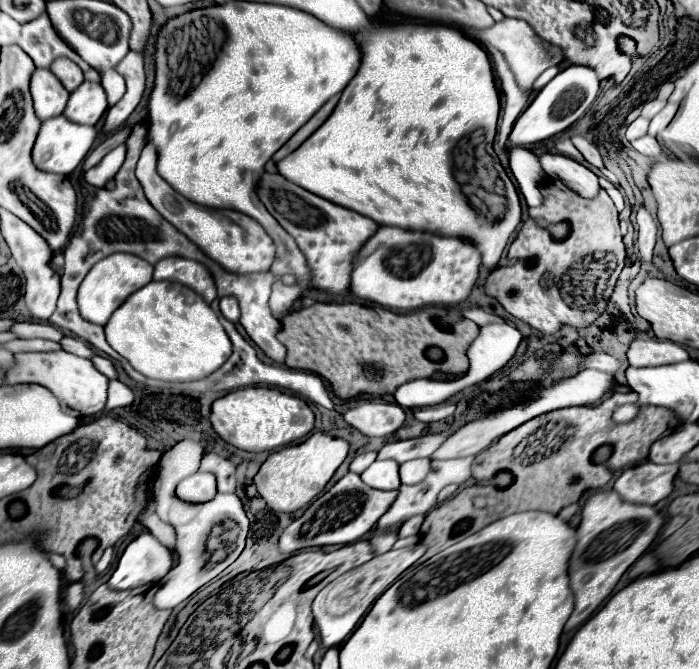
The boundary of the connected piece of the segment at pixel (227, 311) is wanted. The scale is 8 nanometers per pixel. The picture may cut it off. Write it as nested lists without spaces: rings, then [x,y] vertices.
[[[224,296],[220,298],[220,312],[234,324],[238,324],[238,318],[240,318],[240,306],[238,306],[238,300],[234,296]]]

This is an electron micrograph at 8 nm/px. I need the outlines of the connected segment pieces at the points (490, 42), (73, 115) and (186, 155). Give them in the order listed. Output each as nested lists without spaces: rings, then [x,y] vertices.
[[[506,18],[502,22],[496,22],[492,28],[484,30],[484,32],[470,32],[466,28],[460,28],[462,32],[466,32],[470,38],[480,40],[484,46],[496,46],[498,50],[502,50],[502,54],[506,56],[512,72],[516,74],[516,80],[522,88],[532,88],[534,80],[550,66],[560,64],[562,62],[562,50],[544,42],[524,20],[516,20],[516,18]]]
[[[86,80],[80,88],[76,88],[70,94],[64,114],[72,122],[94,126],[94,124],[98,124],[98,120],[102,118],[102,114],[106,110],[108,110],[108,100],[106,100],[104,88],[100,84]]]
[[[226,2],[220,6],[208,6],[208,8],[196,8],[190,12],[184,12],[180,16],[170,18],[156,36],[156,52],[154,52],[154,62],[156,62],[156,78],[154,78],[154,88],[150,92],[150,100],[148,100],[148,116],[150,116],[150,128],[148,128],[148,136],[146,142],[152,142],[158,150],[158,174],[172,186],[178,188],[178,192],[182,192],[182,196],[186,196],[188,200],[194,200],[196,204],[208,206],[208,208],[234,208],[240,210],[252,218],[256,218],[266,232],[270,232],[270,236],[274,236],[274,242],[278,244],[278,260],[274,262],[272,272],[282,276],[282,274],[292,274],[296,276],[296,284],[294,286],[284,286],[280,282],[274,284],[272,288],[272,296],[270,296],[270,308],[272,308],[272,316],[276,320],[282,320],[284,316],[290,314],[294,302],[298,298],[302,298],[302,294],[306,290],[312,288],[312,272],[306,264],[304,254],[298,250],[294,238],[278,224],[278,220],[266,210],[266,206],[260,202],[258,194],[256,194],[256,184],[260,180],[260,176],[264,174],[264,164],[274,156],[276,150],[280,150],[290,138],[292,134],[304,126],[334,94],[340,94],[348,82],[354,78],[354,74],[358,72],[360,66],[360,50],[358,44],[354,42],[354,38],[348,32],[340,32],[334,30],[330,26],[326,26],[324,22],[320,22],[318,18],[298,12],[294,8],[286,8],[286,6],[276,6],[276,4],[260,4],[260,2]]]

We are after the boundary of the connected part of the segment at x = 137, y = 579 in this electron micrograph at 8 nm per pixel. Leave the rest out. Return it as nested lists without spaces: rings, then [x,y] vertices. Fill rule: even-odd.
[[[142,534],[124,550],[108,586],[114,590],[128,590],[144,584],[156,584],[170,572],[172,564],[172,552],[154,536]]]

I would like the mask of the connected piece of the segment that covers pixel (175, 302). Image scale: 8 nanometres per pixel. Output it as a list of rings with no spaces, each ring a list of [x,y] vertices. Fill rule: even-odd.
[[[156,282],[134,292],[104,326],[108,344],[140,374],[164,382],[202,380],[230,356],[232,344],[216,312],[194,290],[176,282]]]

